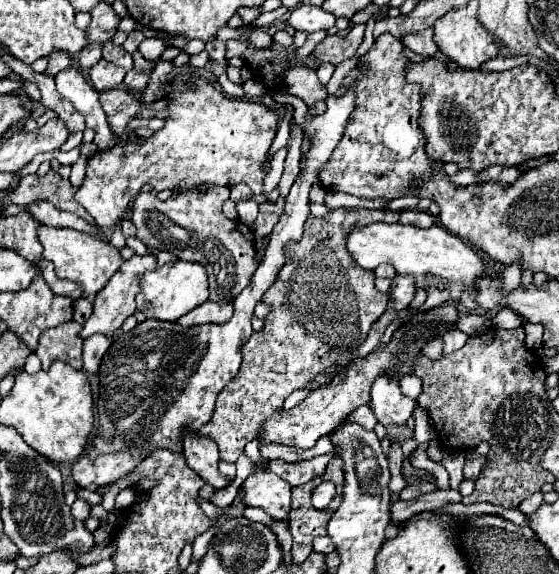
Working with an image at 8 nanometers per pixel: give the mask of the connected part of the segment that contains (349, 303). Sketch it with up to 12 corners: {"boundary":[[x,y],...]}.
{"boundary":[[398,212],[308,216],[198,432],[235,463],[386,312],[344,246]]}

